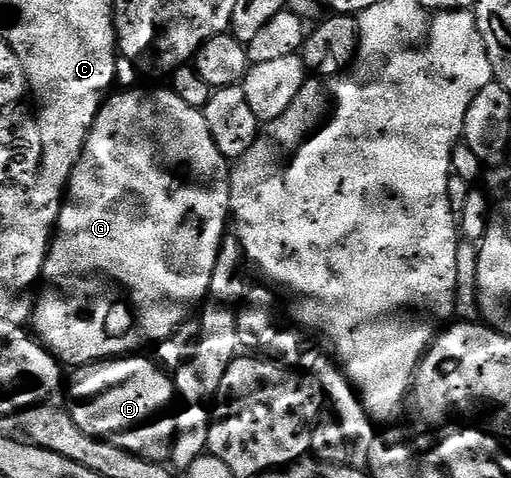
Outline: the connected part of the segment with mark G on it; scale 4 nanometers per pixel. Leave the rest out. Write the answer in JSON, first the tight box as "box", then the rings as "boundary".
{"box":[32,87,232,367],"boundary":[[[135,87],[115,92],[107,97],[102,110],[96,115],[88,139],[84,143],[80,163],[76,163],[76,171],[72,171],[68,200],[60,211],[58,228],[54,230],[54,239],[50,242],[50,253],[46,256],[46,262],[42,268],[44,284],[36,297],[32,326],[34,325],[35,331],[38,332],[37,340],[66,367],[70,365],[85,367],[100,361],[134,355],[145,350],[142,349],[145,345],[153,347],[160,341],[169,341],[174,336],[174,332],[193,314],[190,312],[194,308],[195,312],[205,302],[206,292],[212,283],[212,271],[216,271],[216,259],[222,246],[222,238],[228,233],[228,222],[232,217],[230,211],[231,166],[228,164],[228,158],[220,155],[220,147],[216,147],[212,139],[212,131],[208,131],[205,112],[196,107],[188,107],[188,103],[184,103],[184,99],[180,99],[180,95],[176,95],[169,87],[142,88]]]}

